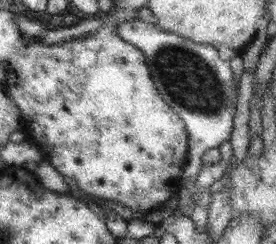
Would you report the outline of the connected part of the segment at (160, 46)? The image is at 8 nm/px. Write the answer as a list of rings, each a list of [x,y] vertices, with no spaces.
[[[137,18],[116,23],[114,32],[119,39],[142,51],[158,93],[184,121],[190,135],[190,147],[186,164],[183,164],[181,186],[184,190],[193,190],[203,154],[229,139],[229,131],[233,127],[231,119],[235,111],[237,79],[233,81],[228,63],[217,57],[217,50],[211,44],[188,40]]]

